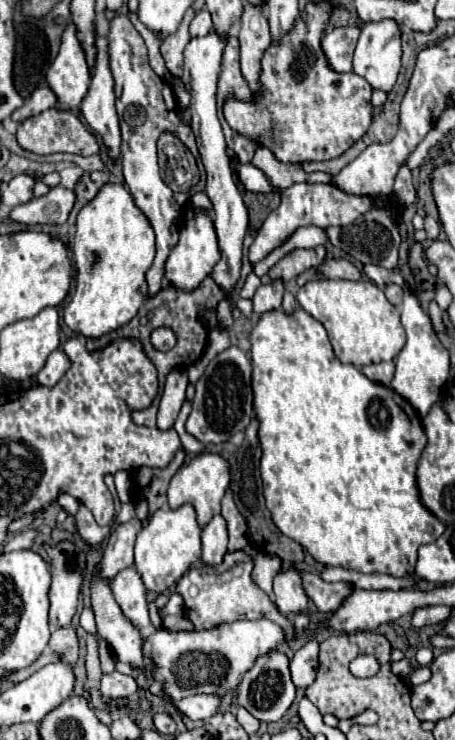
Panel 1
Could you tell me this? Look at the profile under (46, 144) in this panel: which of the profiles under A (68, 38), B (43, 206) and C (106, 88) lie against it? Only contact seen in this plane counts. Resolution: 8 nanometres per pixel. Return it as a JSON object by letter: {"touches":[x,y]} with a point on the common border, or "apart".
{"A":{"touches":[64,108]},"B":"apart","C":{"touches":[94,132]}}

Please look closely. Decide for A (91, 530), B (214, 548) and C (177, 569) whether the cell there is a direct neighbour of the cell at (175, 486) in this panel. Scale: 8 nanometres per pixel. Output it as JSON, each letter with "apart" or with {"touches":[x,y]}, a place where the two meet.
{"A":"apart","B":{"touches":[211,519]},"C":{"touches":[194,509]}}

